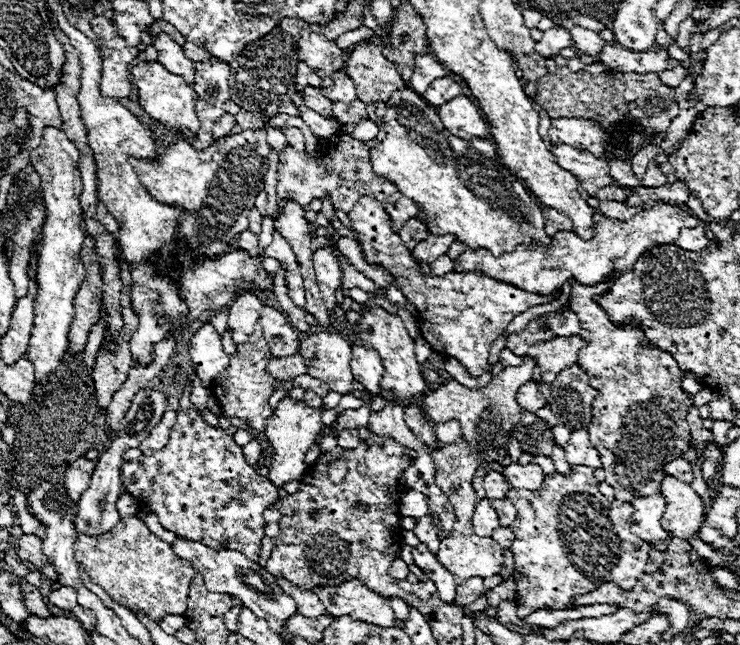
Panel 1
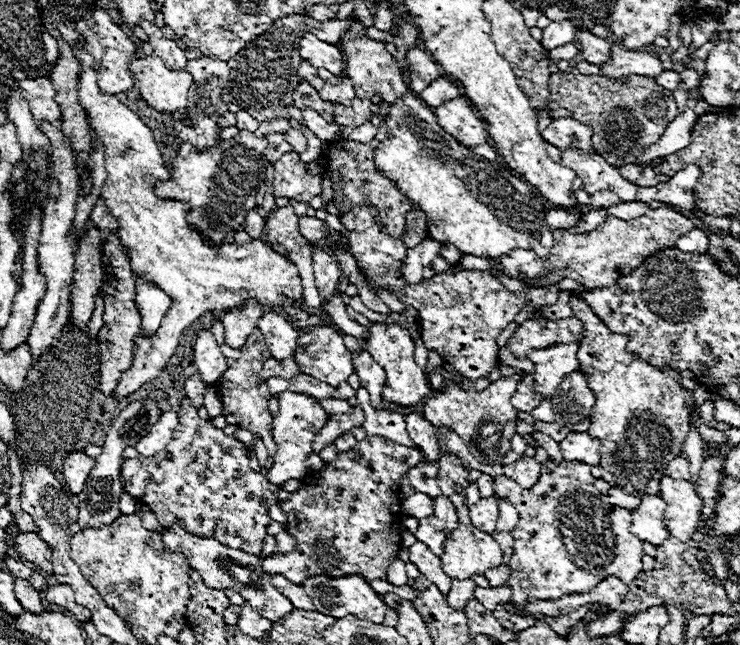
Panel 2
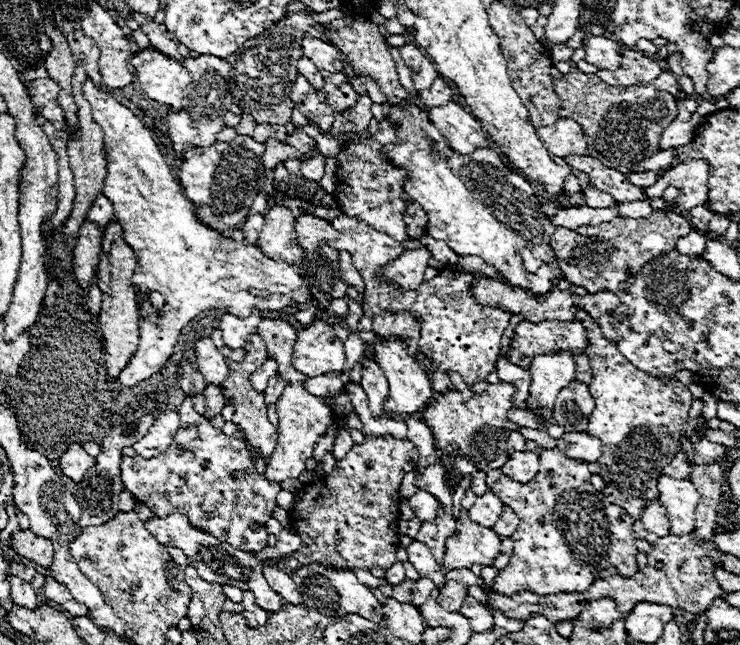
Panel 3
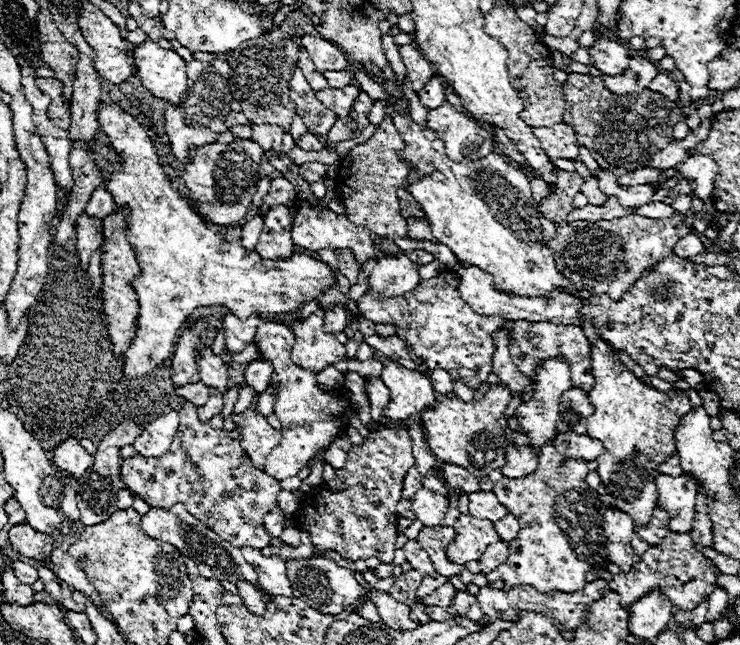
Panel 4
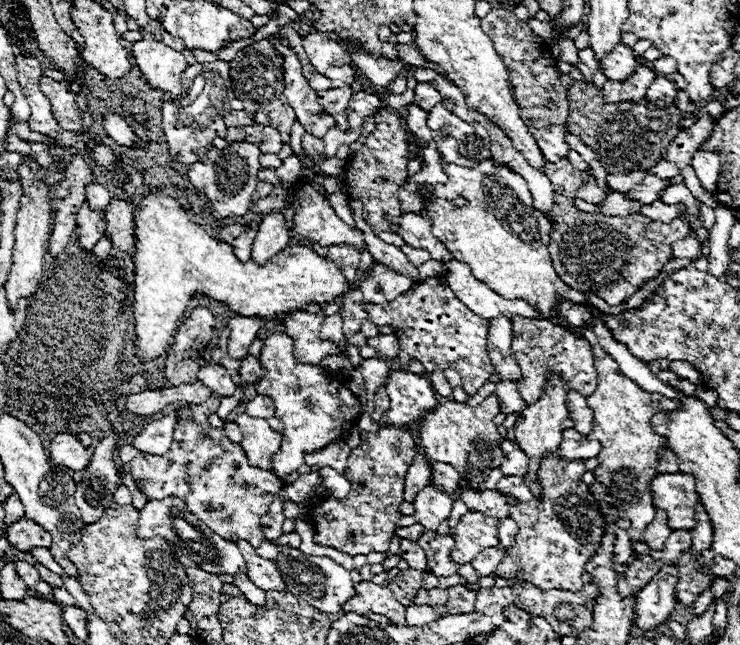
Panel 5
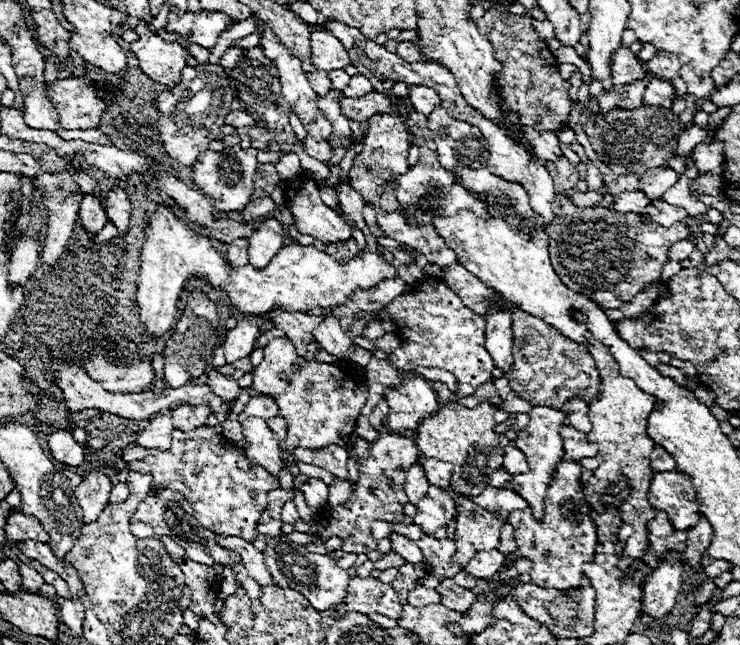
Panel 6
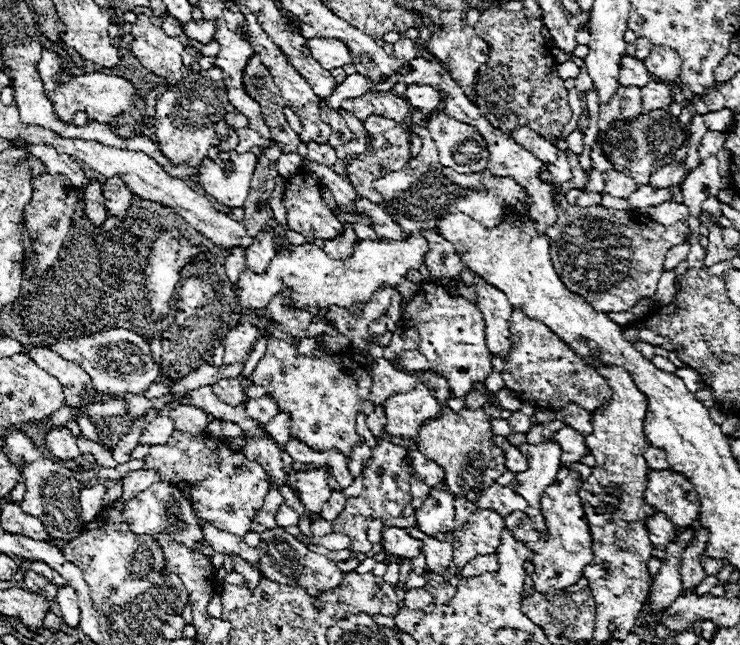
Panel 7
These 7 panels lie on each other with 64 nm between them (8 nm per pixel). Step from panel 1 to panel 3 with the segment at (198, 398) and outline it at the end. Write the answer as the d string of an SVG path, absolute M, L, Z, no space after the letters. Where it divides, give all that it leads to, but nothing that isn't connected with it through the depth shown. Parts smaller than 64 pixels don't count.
M184 366L182 368L182 376L178 380L178 386L188 394L188 396L194 396L194 394L202 394L206 384L204 384L204 378L200 376L200 372L196 372L194 366Z

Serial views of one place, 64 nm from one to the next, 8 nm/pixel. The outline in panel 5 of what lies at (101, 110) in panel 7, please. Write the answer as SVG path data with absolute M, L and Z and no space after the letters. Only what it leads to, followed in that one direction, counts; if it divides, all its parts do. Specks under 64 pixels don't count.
M40 78L40 84L46 88L48 86L48 98L52 104L52 114L58 122L60 128L64 130L80 130L80 110L74 104L76 98L76 90L80 90L80 86L76 82L70 84L68 90L68 82L66 80L52 80L52 78Z

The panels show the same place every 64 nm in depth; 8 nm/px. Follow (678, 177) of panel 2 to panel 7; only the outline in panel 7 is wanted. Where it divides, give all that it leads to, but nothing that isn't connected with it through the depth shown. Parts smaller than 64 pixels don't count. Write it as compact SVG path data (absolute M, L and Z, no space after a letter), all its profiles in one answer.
M708 132L702 138L702 144L698 146L700 160L706 160L708 156L718 156L722 146L724 146L724 132Z

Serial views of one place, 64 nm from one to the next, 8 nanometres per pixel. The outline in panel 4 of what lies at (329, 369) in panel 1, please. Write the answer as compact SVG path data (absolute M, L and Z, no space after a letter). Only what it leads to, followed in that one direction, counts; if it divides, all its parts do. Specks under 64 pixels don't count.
M316 310L310 320L296 320L292 324L296 344L292 348L292 362L310 370L312 374L322 372L328 366L344 360L346 348L336 340L332 332L324 332L324 312Z

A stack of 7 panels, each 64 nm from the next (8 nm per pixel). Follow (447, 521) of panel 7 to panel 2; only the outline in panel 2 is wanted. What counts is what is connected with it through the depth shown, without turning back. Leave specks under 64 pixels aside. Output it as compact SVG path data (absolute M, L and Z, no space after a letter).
M412 492L410 496L402 498L402 512L418 520L424 516L432 516L432 508L434 508L434 502L424 492Z

